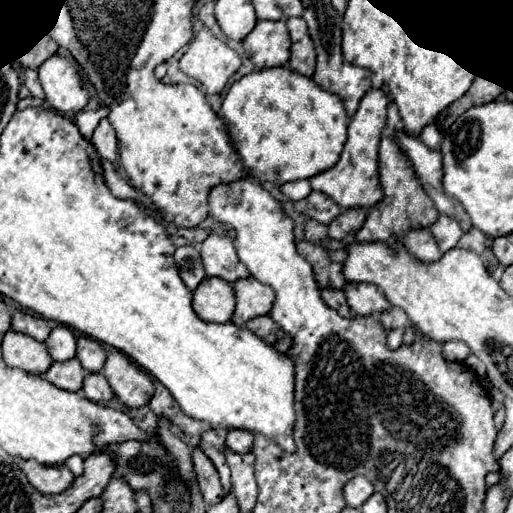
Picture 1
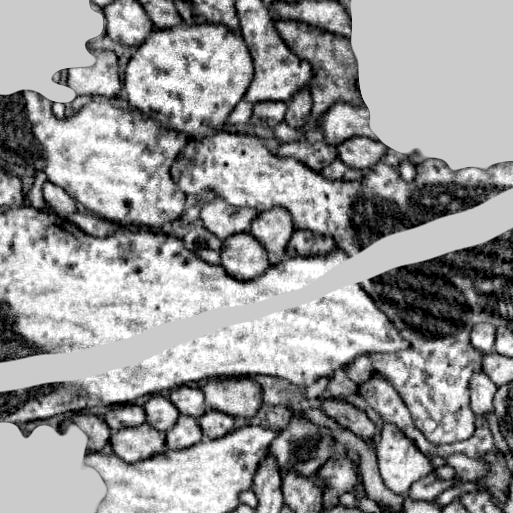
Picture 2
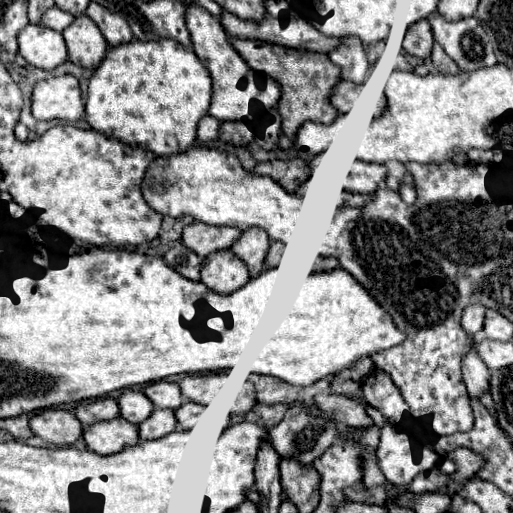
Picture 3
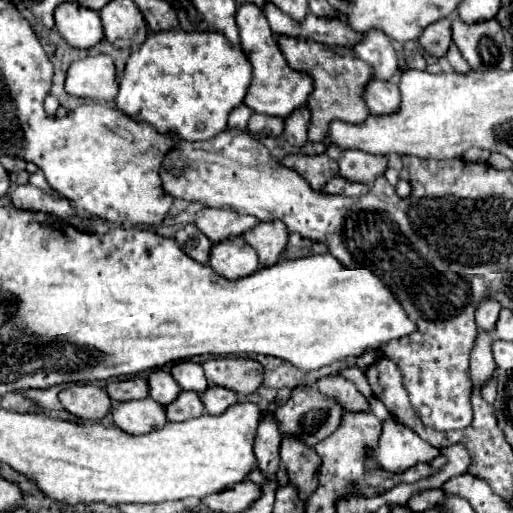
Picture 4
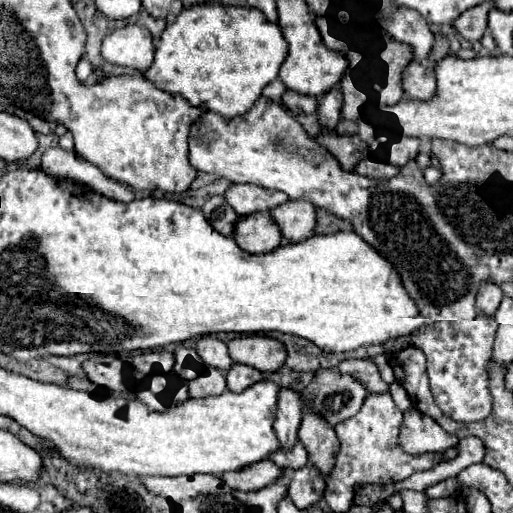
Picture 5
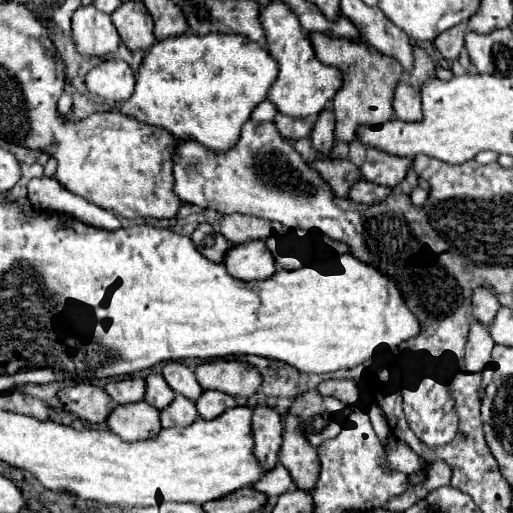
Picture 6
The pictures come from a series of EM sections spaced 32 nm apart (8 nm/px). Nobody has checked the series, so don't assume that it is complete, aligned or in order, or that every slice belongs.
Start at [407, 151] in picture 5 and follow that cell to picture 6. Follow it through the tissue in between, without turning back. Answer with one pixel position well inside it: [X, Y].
[380, 168]

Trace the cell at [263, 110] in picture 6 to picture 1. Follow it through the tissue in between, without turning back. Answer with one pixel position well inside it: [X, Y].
[299, 190]

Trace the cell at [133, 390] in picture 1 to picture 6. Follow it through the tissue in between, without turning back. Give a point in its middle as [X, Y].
[234, 378]

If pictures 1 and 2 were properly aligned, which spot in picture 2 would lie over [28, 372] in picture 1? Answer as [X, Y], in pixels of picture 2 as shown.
[151, 456]

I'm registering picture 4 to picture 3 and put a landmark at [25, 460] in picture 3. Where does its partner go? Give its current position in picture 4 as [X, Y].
[50, 432]

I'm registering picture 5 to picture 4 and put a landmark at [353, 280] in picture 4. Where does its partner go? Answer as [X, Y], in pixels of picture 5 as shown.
[356, 262]

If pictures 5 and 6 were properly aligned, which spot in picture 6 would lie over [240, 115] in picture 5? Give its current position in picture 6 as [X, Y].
[227, 143]

